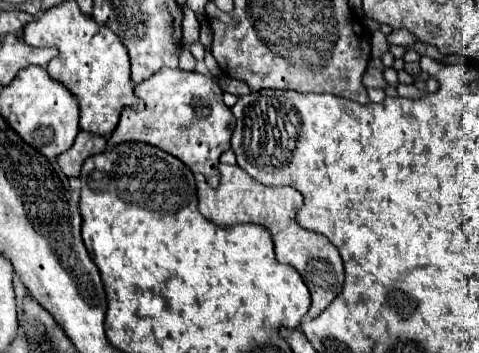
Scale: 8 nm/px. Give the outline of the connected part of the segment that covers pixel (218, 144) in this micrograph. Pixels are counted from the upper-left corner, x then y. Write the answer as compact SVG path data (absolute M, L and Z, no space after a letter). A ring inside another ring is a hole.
M162 68L158 74L136 86L138 96L146 102L142 112L134 112L126 108L120 114L120 122L112 136L108 138L108 146L116 146L120 142L148 142L156 148L166 150L168 154L182 160L194 174L204 174L208 184L216 188L218 184L218 164L222 152L230 148L234 116L228 106L222 102L220 86L198 72L184 72Z

